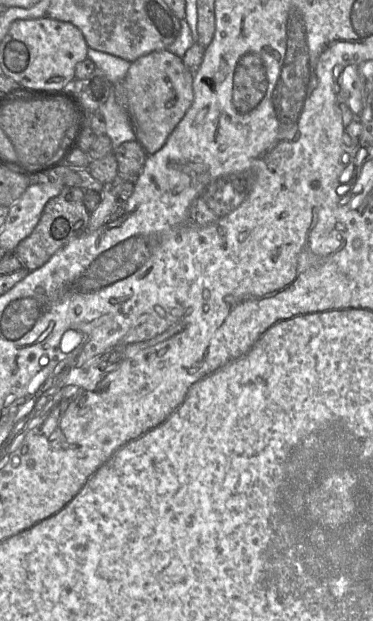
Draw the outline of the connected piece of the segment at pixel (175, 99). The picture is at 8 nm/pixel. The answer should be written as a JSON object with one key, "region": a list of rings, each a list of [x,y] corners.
{"region":[[[170,50],[154,51],[131,63],[123,80],[127,95],[127,113],[136,135],[148,155],[160,150],[191,106],[194,72]]]}

